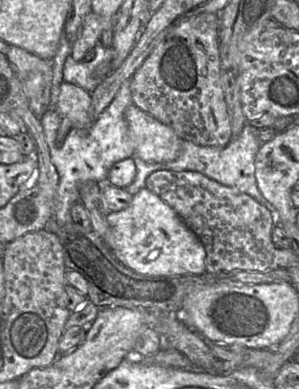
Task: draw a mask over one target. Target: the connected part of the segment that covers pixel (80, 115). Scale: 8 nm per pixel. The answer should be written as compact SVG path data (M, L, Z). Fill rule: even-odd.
M65 81L60 85L56 111L62 118L68 118L76 129L89 129L95 121L91 93Z

